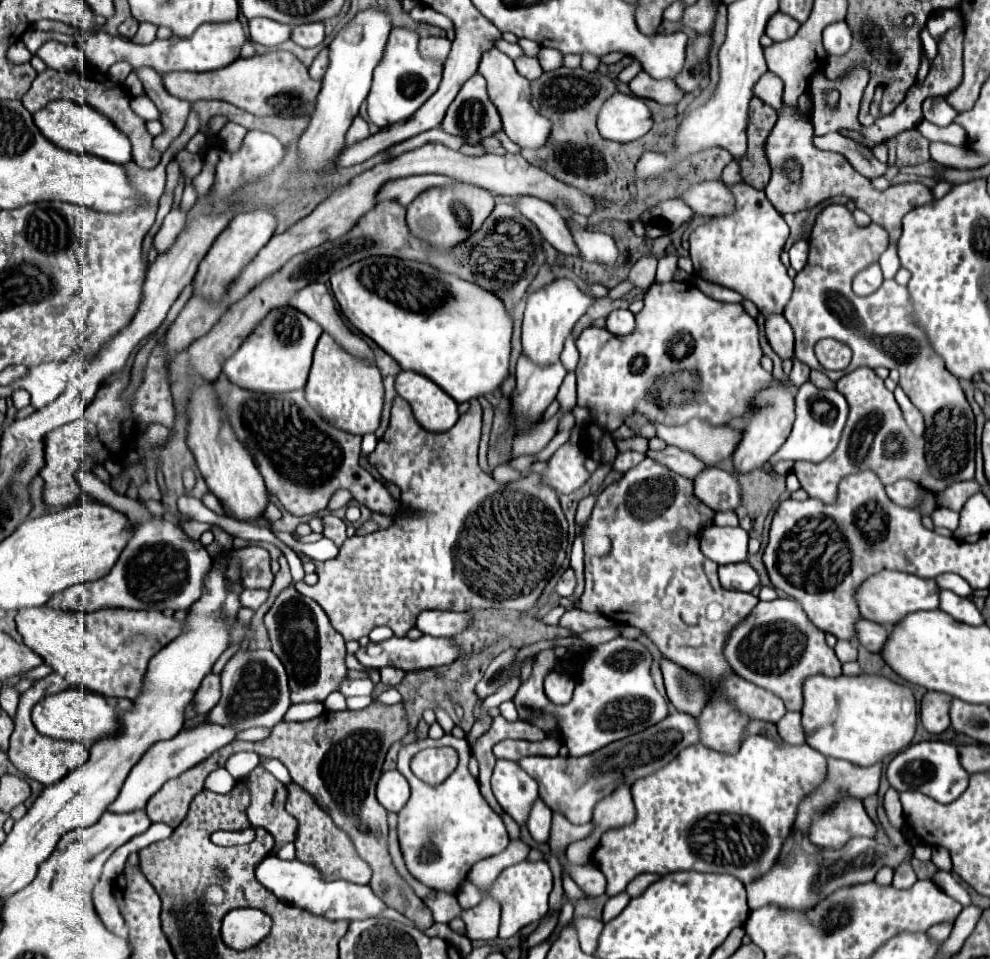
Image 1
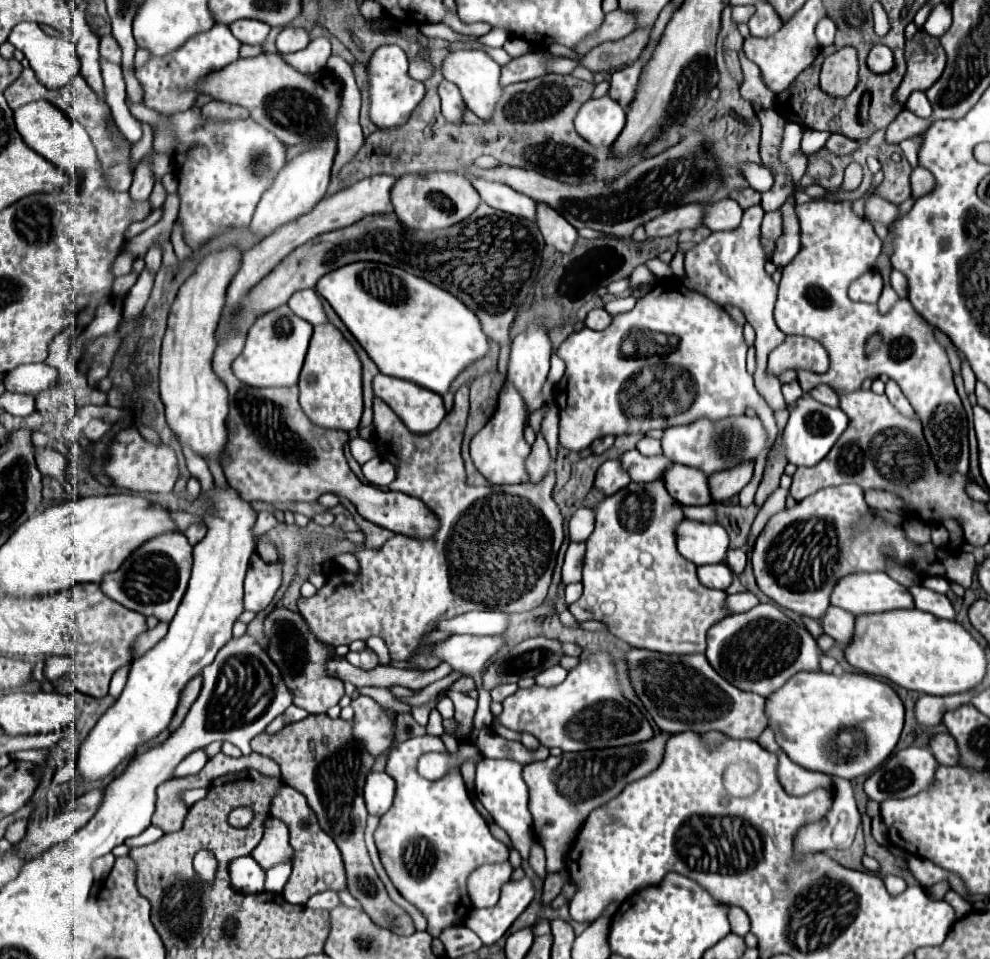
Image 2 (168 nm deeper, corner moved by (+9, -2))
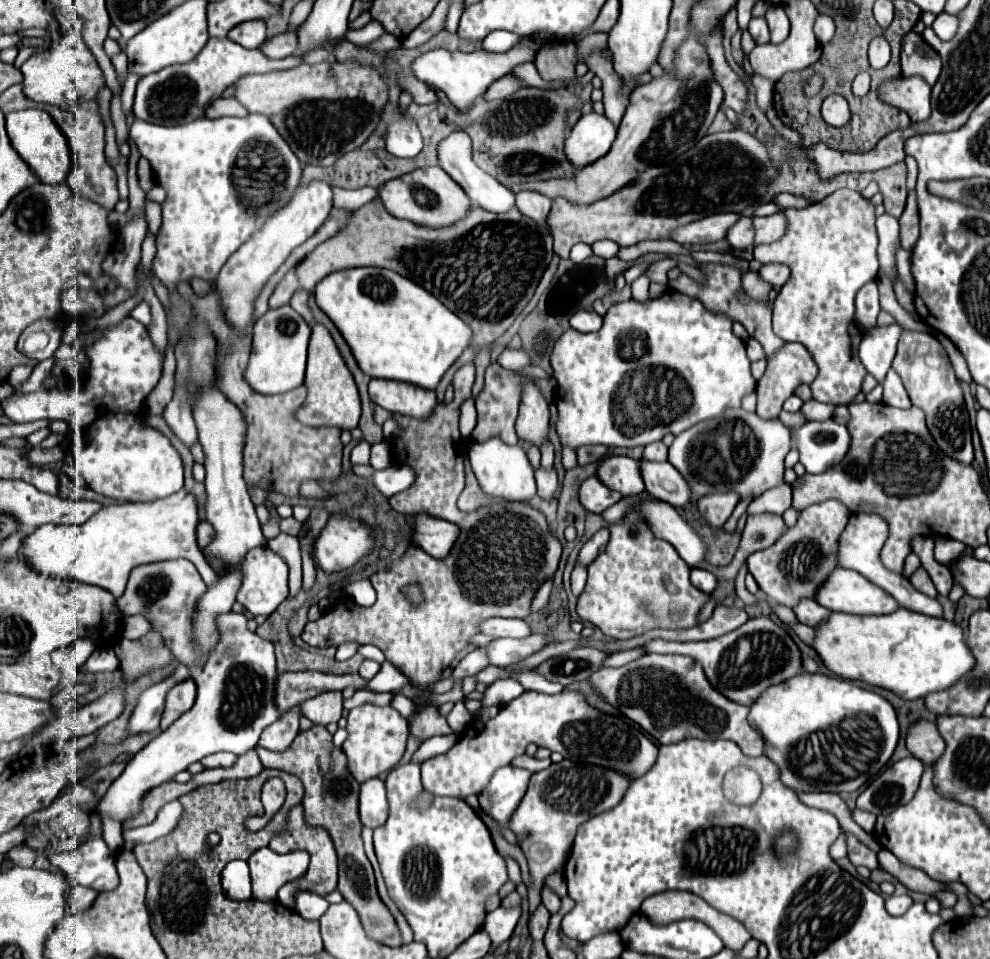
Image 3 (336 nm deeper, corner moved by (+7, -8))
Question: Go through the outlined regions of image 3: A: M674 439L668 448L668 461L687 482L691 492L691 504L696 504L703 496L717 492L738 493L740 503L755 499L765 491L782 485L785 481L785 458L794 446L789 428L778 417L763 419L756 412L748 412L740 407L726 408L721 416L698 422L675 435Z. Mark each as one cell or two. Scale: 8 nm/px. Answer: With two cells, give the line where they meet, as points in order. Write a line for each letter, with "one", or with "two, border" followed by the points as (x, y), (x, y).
A: one

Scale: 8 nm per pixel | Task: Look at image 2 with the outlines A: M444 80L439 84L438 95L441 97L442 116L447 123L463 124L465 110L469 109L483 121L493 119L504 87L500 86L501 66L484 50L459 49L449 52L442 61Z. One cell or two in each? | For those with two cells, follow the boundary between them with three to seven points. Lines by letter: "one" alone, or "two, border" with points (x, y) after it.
A: two, border (444, 80), (452, 81), (457, 86), (464, 104), (468, 108)

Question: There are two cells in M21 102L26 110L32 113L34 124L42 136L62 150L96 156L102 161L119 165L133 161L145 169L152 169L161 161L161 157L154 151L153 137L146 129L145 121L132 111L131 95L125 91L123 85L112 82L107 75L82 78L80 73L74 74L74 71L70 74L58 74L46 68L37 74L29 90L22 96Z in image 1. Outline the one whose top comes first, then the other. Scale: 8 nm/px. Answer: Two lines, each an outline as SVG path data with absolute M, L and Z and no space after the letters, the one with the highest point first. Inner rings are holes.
M46 68L37 74L29 90L22 96L21 102L26 110L34 113L44 108L49 102L59 99L68 99L74 103L94 108L99 114L110 119L110 123L129 140L132 148L132 161L140 168L152 169L161 161L161 157L154 151L153 137L146 129L145 121L132 111L131 95L125 91L123 85L112 82L107 75L82 78L80 73L74 74L74 71L71 71L70 74L58 74L58 72L52 72L50 68Z
M59 99L49 102L41 110L32 113L32 119L42 136L62 150L96 156L102 161L119 165L132 161L132 148L129 140L110 123L110 119L99 114L94 108L74 103L68 99Z

